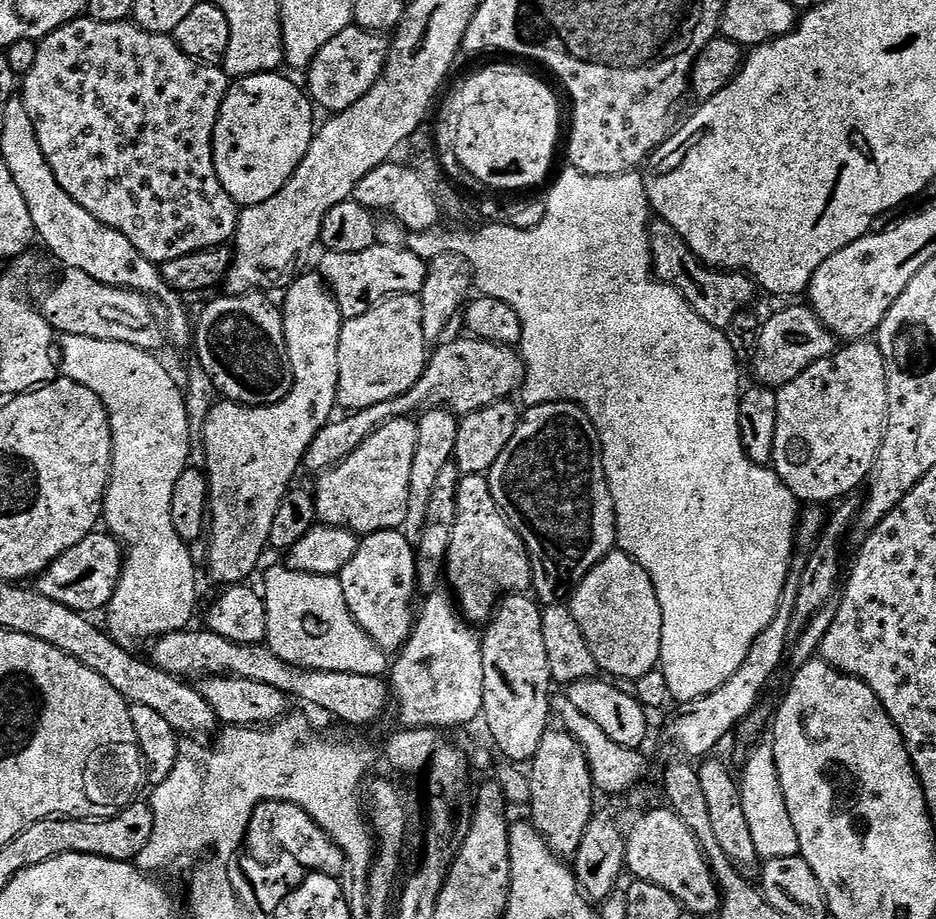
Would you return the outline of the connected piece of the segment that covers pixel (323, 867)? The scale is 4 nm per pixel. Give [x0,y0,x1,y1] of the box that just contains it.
[246,800,345,879]

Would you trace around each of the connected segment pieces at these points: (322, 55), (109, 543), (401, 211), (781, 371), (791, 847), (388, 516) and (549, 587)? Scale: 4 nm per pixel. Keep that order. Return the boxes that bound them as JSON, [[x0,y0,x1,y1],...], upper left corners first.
[[306,26,390,114],[38,530,125,614],[354,163,442,233],[750,304,838,390],[738,750,799,861],[314,418,418,537],[486,400,617,606]]

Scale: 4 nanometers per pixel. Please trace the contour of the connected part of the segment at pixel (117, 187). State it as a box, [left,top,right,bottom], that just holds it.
[22,18,241,266]

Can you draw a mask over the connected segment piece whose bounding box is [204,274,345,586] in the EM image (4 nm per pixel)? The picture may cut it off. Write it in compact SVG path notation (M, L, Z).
M297 275L295 280L287 287L283 293L284 304L282 303L282 311L284 313L284 333L286 334L286 350L290 354L290 366L292 367L292 389L290 394L286 394L286 398L282 398L282 402L277 404L264 404L261 408L245 406L243 404L234 404L231 402L219 402L208 412L208 417L204 420L204 456L208 459L208 468L206 467L206 475L208 478L208 503L210 505L210 535L208 540L208 572L214 579L220 583L220 586L240 586L245 583L244 580L256 567L260 564L260 559L264 556L264 551L269 551L270 545L270 526L274 522L274 514L278 511L278 506L282 503L282 498L288 493L289 488L293 487L296 471L301 471L304 463L304 455L306 450L310 450L310 442L314 442L314 438L318 433L327 426L328 421L333 419L334 413L337 411L336 395L338 394L338 342L342 334L342 326L344 325L344 315L338 310L335 298L328 291L323 280L319 275L312 276Z

